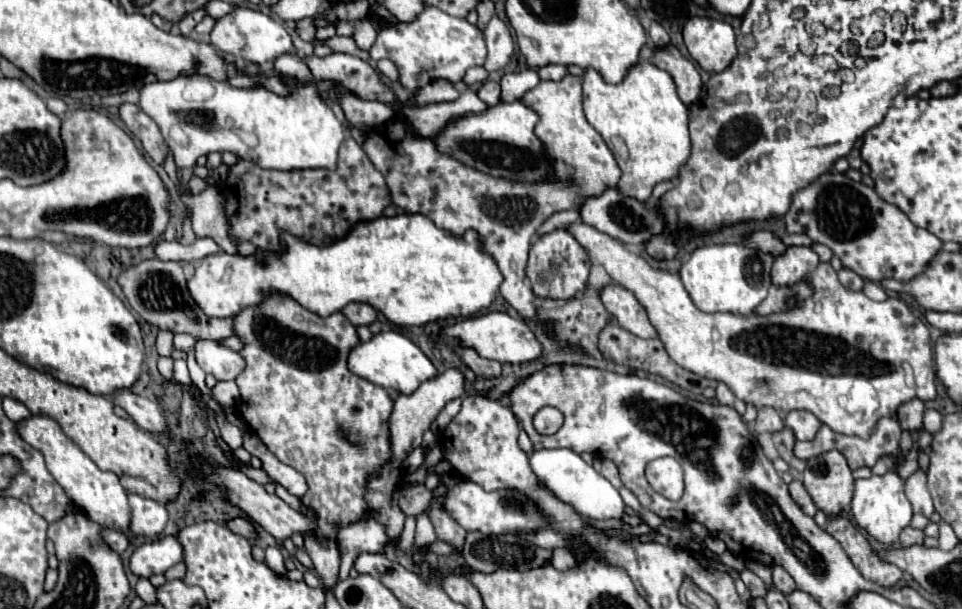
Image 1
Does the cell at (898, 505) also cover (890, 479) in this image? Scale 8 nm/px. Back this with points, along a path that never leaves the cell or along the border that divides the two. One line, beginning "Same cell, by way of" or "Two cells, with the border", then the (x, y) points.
Same cell, by way of (892, 502)

